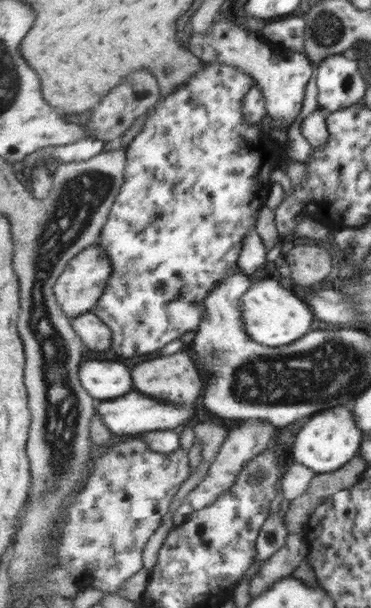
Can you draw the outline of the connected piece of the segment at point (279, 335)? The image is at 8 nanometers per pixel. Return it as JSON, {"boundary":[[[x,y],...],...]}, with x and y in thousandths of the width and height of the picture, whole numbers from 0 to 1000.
{"boundary":[[[685,459],[685,469],[652,488],[652,497],[652,513],[660,520],[655,530],[666,546],[687,563],[714,569],[790,566],[822,554],[844,530],[854,530],[854,525],[844,523],[844,513],[827,507],[827,500],[811,490],[795,490],[795,484],[768,477],[747,461],[687,464]]]}

